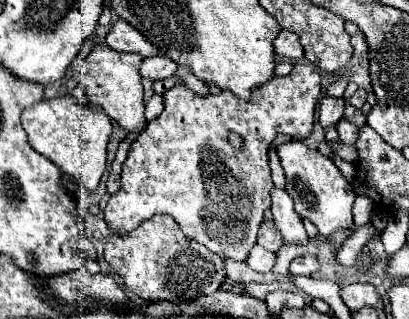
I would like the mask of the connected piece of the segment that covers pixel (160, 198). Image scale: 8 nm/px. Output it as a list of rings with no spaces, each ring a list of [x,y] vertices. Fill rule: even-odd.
[[[295,64],[289,76],[271,78],[251,92],[249,100],[233,96],[231,90],[219,94],[199,96],[187,86],[173,86],[165,92],[165,110],[159,118],[151,120],[147,128],[133,142],[121,172],[121,190],[111,194],[105,208],[105,222],[111,232],[131,232],[143,220],[155,214],[169,214],[177,220],[187,238],[205,244],[211,252],[225,258],[247,260],[249,250],[257,244],[259,224],[263,212],[271,208],[271,168],[269,146],[277,134],[287,134],[295,140],[303,140],[311,134],[315,122],[315,106],[321,92],[321,76],[311,64]],[[229,132],[237,132],[245,140],[243,150],[235,150],[229,142]]]

